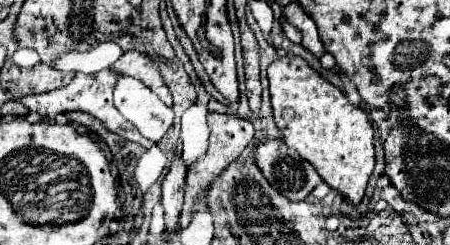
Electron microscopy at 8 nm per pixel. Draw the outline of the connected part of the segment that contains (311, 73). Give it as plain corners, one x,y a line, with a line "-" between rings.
287,54
271,62
267,76
275,124
283,132
287,148
297,150
311,162
331,188
353,204
359,204
375,166
373,128
367,114
359,106
349,104
347,96
337,86
331,86
301,56

